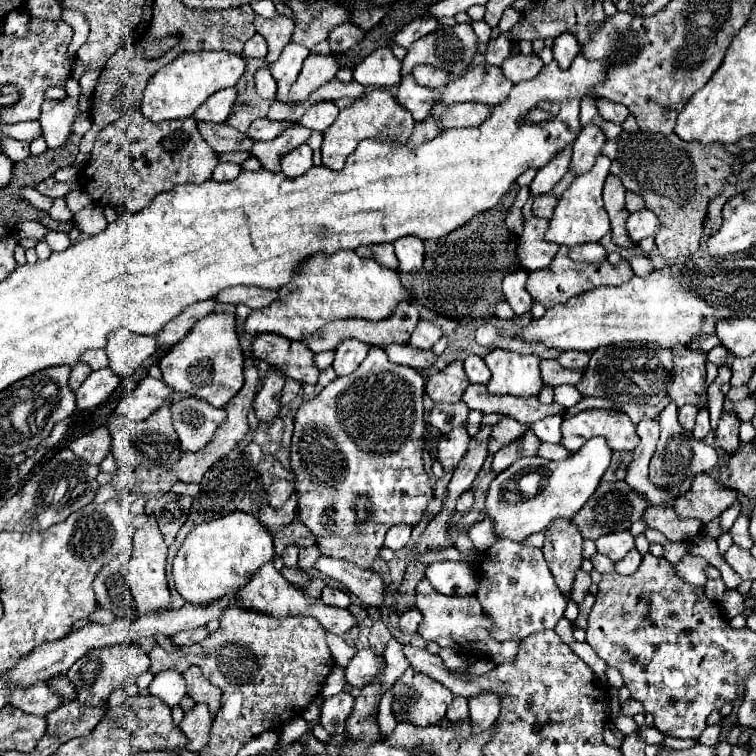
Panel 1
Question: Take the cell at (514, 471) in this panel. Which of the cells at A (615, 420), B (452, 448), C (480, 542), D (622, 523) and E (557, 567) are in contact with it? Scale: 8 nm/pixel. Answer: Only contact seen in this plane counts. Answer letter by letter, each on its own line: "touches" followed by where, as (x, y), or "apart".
A: touches (595, 436)
B: apart
C: touches (492, 527)
D: touches (586, 500)
E: touches (554, 520)

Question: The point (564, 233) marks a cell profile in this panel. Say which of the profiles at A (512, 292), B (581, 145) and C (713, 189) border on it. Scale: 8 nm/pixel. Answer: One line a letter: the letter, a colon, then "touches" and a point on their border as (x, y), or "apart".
A: apart
B: touches (591, 167)
C: touches (610, 159)

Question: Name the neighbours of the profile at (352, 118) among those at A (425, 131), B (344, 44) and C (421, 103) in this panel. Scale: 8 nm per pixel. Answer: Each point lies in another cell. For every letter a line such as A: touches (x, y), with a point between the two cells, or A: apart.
A: touches (411, 133)
B: apart
C: touches (405, 108)

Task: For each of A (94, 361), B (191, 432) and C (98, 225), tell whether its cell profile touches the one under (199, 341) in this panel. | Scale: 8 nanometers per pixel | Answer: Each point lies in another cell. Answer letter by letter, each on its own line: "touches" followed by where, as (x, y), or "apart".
A: apart
B: touches (208, 402)
C: apart

